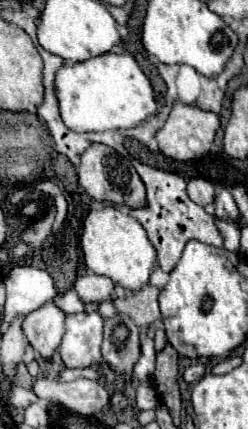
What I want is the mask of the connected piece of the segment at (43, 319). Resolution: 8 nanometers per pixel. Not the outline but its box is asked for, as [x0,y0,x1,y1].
[22,303,64,363]

